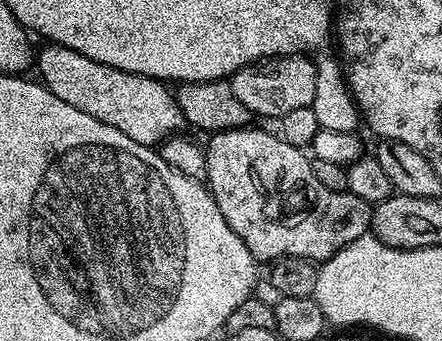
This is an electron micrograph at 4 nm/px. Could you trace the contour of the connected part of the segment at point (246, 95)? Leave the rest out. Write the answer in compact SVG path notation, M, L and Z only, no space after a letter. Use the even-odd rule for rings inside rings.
M282 54L274 58L262 58L251 62L241 70L235 70L230 75L232 91L242 104L253 114L264 118L279 120L286 112L295 112L297 108L312 105L318 80L316 79L316 63L311 57L302 54Z

